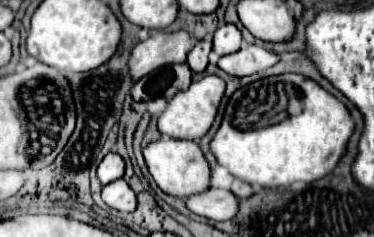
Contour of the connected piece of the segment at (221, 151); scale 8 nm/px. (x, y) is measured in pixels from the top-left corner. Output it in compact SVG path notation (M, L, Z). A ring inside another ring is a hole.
M282 73L278 77L258 79L246 87L240 87L228 107L224 111L222 125L212 139L210 147L216 155L218 163L224 165L234 177L262 187L288 187L296 181L318 181L332 173L346 151L346 145L354 133L354 119L348 107L320 87L316 81L298 75L298 73Z

